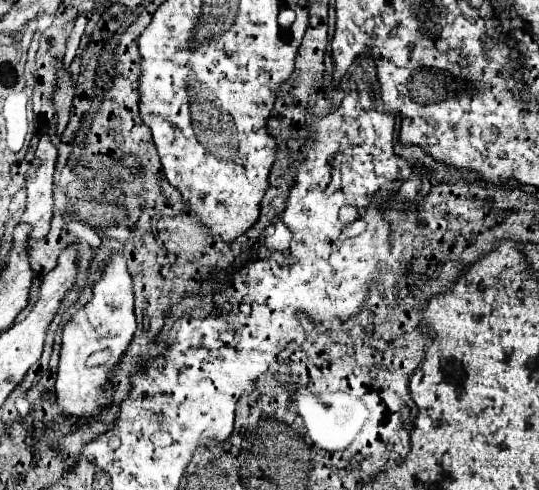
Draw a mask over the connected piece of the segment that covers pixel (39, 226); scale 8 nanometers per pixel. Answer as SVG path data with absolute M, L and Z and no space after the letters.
M49 133L39 139L35 159L27 171L27 211L21 223L33 227L31 239L41 239L49 231L53 217L53 173L57 163L57 147L51 143Z

